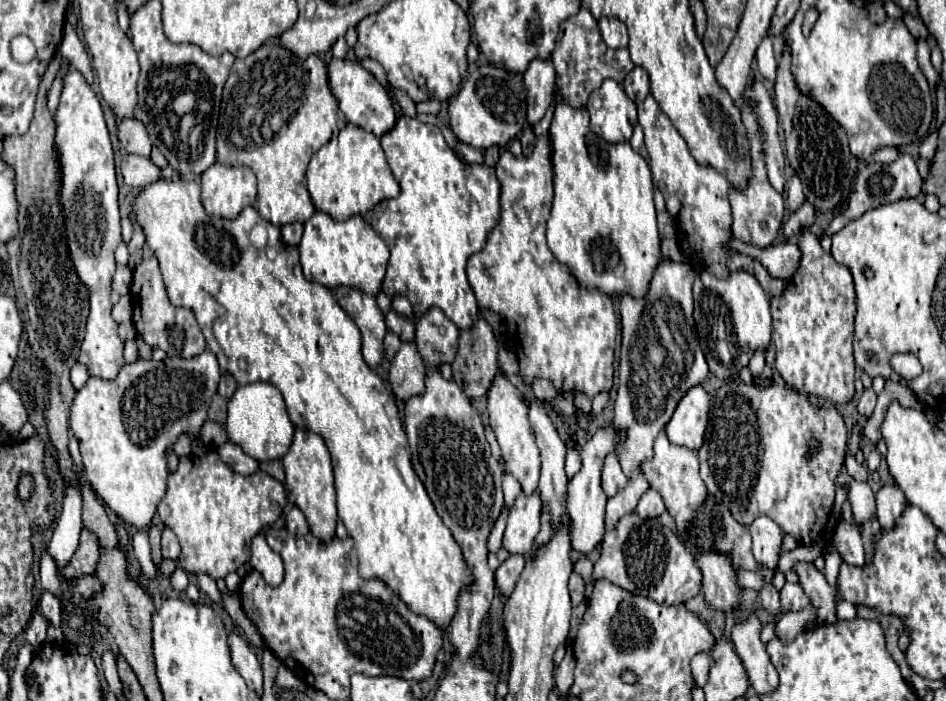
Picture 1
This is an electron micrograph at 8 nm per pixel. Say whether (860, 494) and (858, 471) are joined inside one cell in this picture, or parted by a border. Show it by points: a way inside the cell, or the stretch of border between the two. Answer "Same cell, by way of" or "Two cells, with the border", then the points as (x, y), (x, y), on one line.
Two cells, with the border (844, 467), (846, 468), (846, 471), (849, 473), (849, 476), (853, 478), (853, 480), (857, 480), (858, 482), (866, 482)

